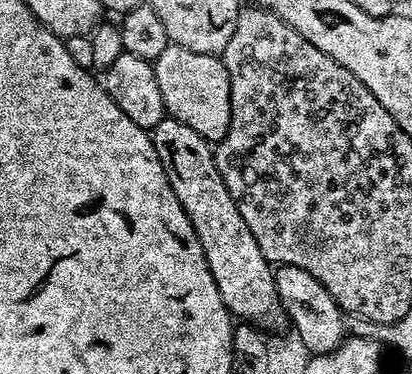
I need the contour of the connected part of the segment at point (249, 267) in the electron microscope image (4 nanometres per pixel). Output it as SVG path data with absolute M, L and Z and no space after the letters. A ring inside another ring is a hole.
M170 115L164 116L163 121L150 130L150 134L157 159L161 159L161 167L165 167L169 187L173 187L193 223L193 231L197 231L197 239L201 239L205 259L232 318L264 331L286 326L287 315L275 290L272 262L261 255L261 247L257 247L253 231L245 227L245 219L241 219L241 211L237 211L237 203L233 203L217 171L212 146L201 135L197 135L193 127L185 127L185 123Z

